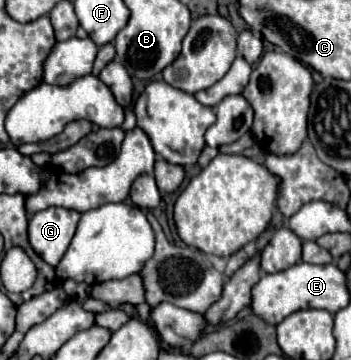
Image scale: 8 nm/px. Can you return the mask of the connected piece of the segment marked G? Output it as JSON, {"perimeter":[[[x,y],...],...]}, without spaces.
{"perimeter":[[[49,207],[35,213],[29,219],[29,243],[33,251],[49,265],[57,265],[65,255],[75,227],[79,223],[79,213],[63,207]]]}

